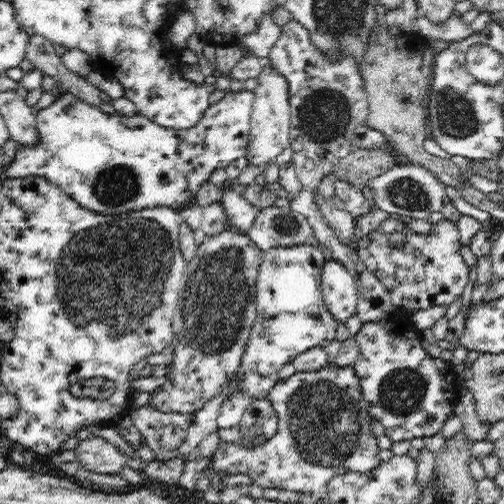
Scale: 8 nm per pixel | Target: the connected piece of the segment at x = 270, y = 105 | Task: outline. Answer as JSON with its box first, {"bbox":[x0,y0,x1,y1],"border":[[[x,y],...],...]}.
{"bbox":[245,59,291,166],"border":[[[264,59],[264,62],[266,64],[264,73],[258,77],[258,86],[253,91],[250,132],[245,152],[247,162],[256,166],[273,163],[276,156],[280,156],[284,152],[284,148],[288,146],[290,136],[291,114],[286,81],[284,77],[280,77],[270,69],[270,63],[267,59]]]}

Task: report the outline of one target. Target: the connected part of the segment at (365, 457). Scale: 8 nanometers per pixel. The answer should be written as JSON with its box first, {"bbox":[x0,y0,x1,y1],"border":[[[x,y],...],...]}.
{"bbox":[210,363,382,497],"border":[[[331,363],[316,372],[294,371],[291,375],[278,378],[267,393],[265,400],[270,403],[276,415],[276,434],[252,448],[220,442],[217,451],[210,456],[211,468],[222,473],[248,474],[264,489],[292,490],[312,497],[320,494],[322,490],[328,490],[326,484],[333,476],[348,471],[372,470],[382,462],[378,457],[380,449],[376,444],[376,437],[370,428],[373,419],[369,416],[363,400],[358,377],[350,366],[338,368]]]}

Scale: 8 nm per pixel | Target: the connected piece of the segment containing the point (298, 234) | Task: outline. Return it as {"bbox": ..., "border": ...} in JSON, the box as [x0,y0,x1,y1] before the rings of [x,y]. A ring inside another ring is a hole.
{"bbox":[245,205,313,252],"border":[[[274,205],[262,209],[255,218],[254,224],[245,233],[254,243],[254,246],[264,252],[276,247],[310,243],[310,238],[312,238],[313,235],[308,221],[300,213],[294,213],[290,206],[285,209],[280,209]]]}

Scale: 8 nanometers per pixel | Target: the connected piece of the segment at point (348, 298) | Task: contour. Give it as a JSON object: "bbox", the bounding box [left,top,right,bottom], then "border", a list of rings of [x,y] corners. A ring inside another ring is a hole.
{"bbox":[319,257,358,323],"border":[[[333,257],[324,262],[319,288],[334,319],[344,323],[350,315],[355,315],[358,289],[355,279],[342,262]]]}

